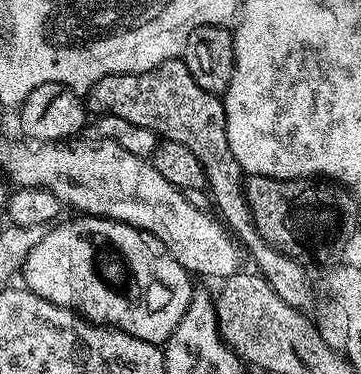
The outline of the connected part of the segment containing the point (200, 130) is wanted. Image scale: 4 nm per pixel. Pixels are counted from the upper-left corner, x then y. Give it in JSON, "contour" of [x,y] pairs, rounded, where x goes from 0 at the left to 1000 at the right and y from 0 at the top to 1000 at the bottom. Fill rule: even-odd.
{"contour":[[[504,158],[454,166],[438,182],[418,184],[416,193],[346,193],[343,198],[277,209],[247,241],[244,289],[260,305],[346,316],[352,326],[368,326],[374,337],[399,337],[399,348],[435,353],[440,366],[476,380],[499,380],[499,390],[532,401],[532,412],[543,412],[543,433],[554,433],[554,444],[571,468],[576,516],[590,553],[596,559],[604,553],[604,561],[598,561],[601,575],[629,612],[657,636],[657,644],[676,666],[679,682],[684,674],[704,693],[706,709],[701,706],[701,714],[715,735],[729,738],[742,754],[742,765],[753,765],[753,775],[765,775],[765,786],[809,824],[848,829],[859,810],[859,821],[873,810],[875,781],[873,773],[870,781],[859,773],[859,738],[848,730],[856,725],[839,709],[820,703],[809,687],[792,687],[787,679],[770,676],[765,666],[731,647],[731,636],[704,612],[704,588],[673,524],[676,463],[654,433],[640,393],[632,390],[612,265],[596,249],[543,230],[543,209],[532,209],[532,198],[521,198],[521,176]]]}

